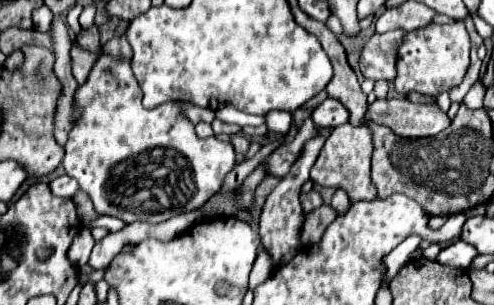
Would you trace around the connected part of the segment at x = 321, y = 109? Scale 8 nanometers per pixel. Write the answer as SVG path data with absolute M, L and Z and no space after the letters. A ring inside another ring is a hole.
M326 99L322 105L318 105L314 111L312 111L312 119L318 127L338 127L342 123L348 123L348 111L346 107L336 101L336 99Z

